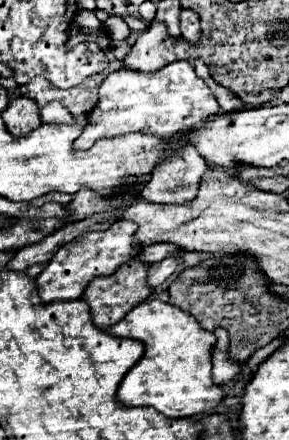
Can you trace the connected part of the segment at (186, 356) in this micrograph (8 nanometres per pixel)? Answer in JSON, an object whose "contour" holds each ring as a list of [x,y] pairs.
{"contour":[[[149,299],[139,303],[135,309],[131,309],[119,323],[111,325],[107,331],[115,337],[137,339],[145,345],[143,357],[129,369],[129,373],[123,377],[117,389],[117,401],[121,405],[153,407],[167,417],[191,417],[191,415],[211,411],[223,399],[223,389],[217,387],[211,379],[211,347],[215,345],[215,335],[201,329],[193,315],[181,311],[179,307],[163,303],[159,299]]]}

